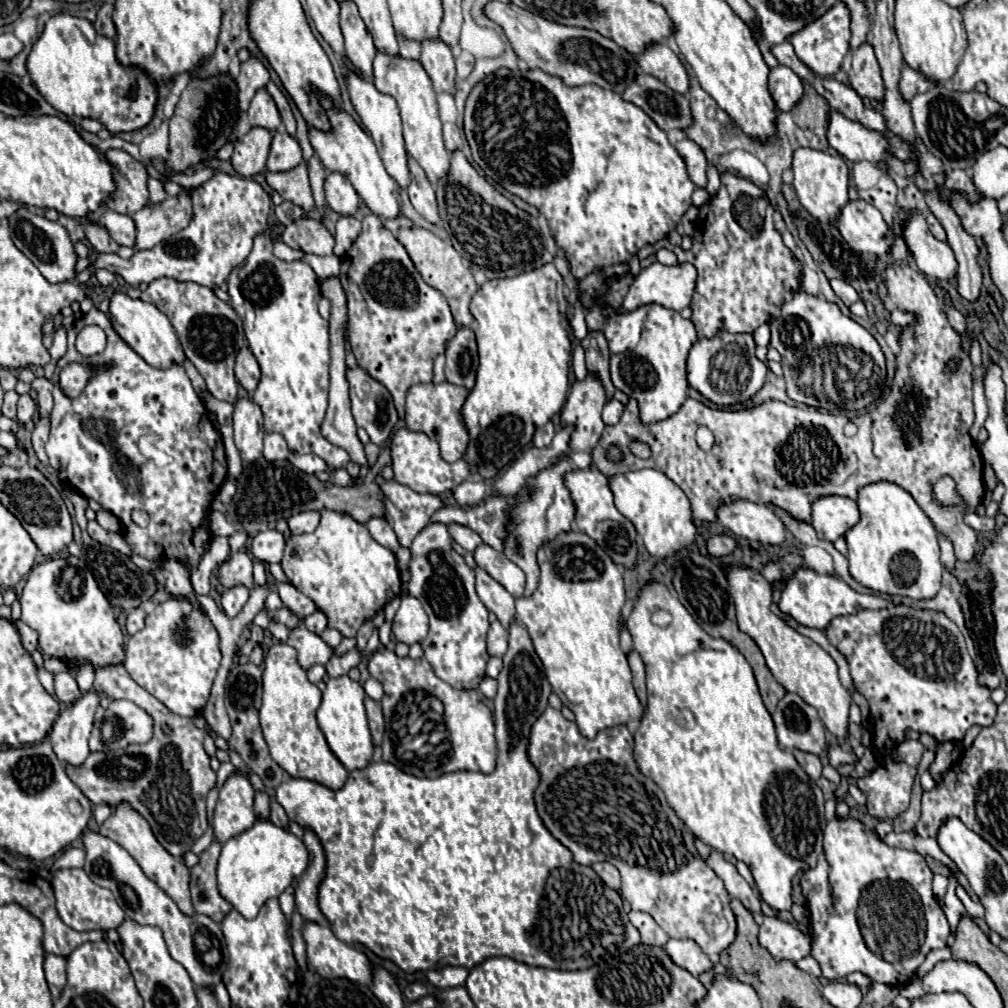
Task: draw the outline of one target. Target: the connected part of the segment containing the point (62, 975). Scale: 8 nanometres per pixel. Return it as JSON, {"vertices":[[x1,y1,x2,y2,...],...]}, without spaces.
{"vertices":[[46,955,44,973,46,973,46,981,48,981,52,997,58,999,66,985,66,959,58,955]]}

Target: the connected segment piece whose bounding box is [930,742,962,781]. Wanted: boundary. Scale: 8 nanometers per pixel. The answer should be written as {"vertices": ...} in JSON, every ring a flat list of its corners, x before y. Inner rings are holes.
{"vertices":[[946,742,940,744,937,751,933,764,930,766,930,775,938,781,943,772,951,768,954,760,960,756,961,743]]}

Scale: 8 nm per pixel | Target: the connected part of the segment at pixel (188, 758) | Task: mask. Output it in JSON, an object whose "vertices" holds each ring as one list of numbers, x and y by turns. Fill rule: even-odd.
{"vertices":[[108,665,96,671,94,689,106,693,110,699,128,699,140,709,148,711,154,721,154,735,142,745,128,745,118,751,90,753,84,767,66,767,68,777,80,787,80,791,92,803,116,805,120,801,132,803,140,815,150,823,160,845,174,857,182,857,194,845,194,841,208,829,206,795,216,785,216,773,210,767,210,757,202,747,206,731,196,729,192,719,180,717,164,707,146,689,136,685,122,665],[168,725,172,735,164,735,160,729]]}

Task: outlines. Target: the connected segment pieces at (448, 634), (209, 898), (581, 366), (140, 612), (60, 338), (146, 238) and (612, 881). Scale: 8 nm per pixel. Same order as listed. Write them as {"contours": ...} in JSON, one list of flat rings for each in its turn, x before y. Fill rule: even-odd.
{"contours":[[[434,523,424,527,420,535,414,537,410,561,410,583,402,585,412,597,420,599,424,611,430,617,430,631,420,643,426,661,432,665,434,673,456,689,474,689,484,679,484,669,488,661,486,653,486,633,488,633,488,609,478,599,474,591,472,569,464,559,454,553,450,545,450,535,446,525]],[[214,839,212,845,200,855,200,865,190,869,190,893,194,911,208,915,216,923,220,923,232,909,232,905,220,895,216,883,216,861,220,855,220,847,222,845]],[[580,343,574,347,574,353,572,353,572,369,574,369,576,379,584,379,584,375,588,373,586,363,584,363,584,349,580,347]],[[136,609,136,611,132,611,126,617,126,631,128,631,128,635,134,635,136,631,140,631,144,627,144,617,146,617,144,609]],[[62,325,62,327,58,327,58,329,54,331,54,335,52,335,50,355,52,355,52,359,58,361,58,359,64,355,64,351,66,351,66,329,64,329,64,325]],[[182,193,154,207,144,207,144,211,138,211,136,215,132,215,132,219,136,223,136,249,152,249,190,223,190,195],[160,205,168,205,168,211]],[[594,863,592,865,592,869,600,875,600,879,610,887,610,889,620,889,620,873,618,873,618,869,614,867,614,865,610,865,610,863]]]}

